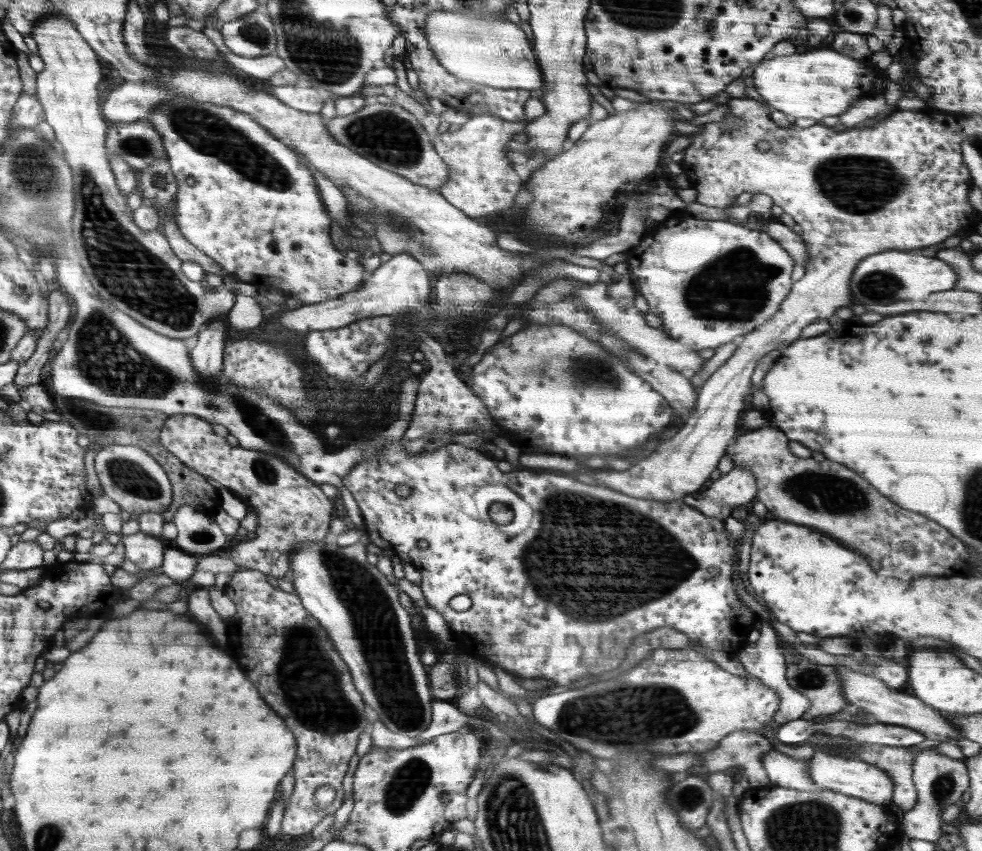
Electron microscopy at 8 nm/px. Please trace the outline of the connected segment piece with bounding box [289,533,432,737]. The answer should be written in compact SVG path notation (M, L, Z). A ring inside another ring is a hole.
M328 536L320 541L304 541L292 553L291 572L294 593L303 599L303 606L319 620L320 625L327 631L335 649L343 657L350 668L351 676L355 679L364 702L372 710L376 710L380 722L392 732L418 736L418 716L420 716L420 732L430 724L430 686L426 670L418 658L416 644L412 642L414 630L410 622L409 612L398 601L398 589L386 579L386 575L378 572L376 565L368 564L364 542L356 542L350 546L340 546L338 539Z

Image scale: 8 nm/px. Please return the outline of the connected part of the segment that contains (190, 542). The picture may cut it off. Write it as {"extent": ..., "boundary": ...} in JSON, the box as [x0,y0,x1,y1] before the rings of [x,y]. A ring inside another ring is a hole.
{"extent":[173,506,228,556],"boundary":[[[184,506],[184,510],[176,513],[173,522],[179,530],[175,541],[185,552],[199,556],[219,554],[220,548],[224,548],[228,542],[216,516],[196,510],[192,506]]]}

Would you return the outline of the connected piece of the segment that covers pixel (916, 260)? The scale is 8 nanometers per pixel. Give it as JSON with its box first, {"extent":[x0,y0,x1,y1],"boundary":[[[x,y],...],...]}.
{"extent":[851,250,958,304],"boundary":[[[888,250],[878,254],[872,254],[871,257],[863,258],[859,267],[855,270],[851,278],[851,295],[854,299],[851,304],[890,304],[896,300],[920,300],[926,299],[929,294],[942,292],[942,290],[952,290],[956,284],[958,276],[956,272],[937,257],[928,257],[918,254],[918,252],[902,252],[902,250]]]}

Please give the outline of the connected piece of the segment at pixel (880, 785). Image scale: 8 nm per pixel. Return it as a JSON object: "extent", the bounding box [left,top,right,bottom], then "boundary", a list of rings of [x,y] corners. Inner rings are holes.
{"extent":[810,746,895,806],"boundary":[[[820,746],[814,749],[810,759],[810,780],[816,783],[818,787],[828,787],[836,792],[864,799],[866,802],[872,802],[879,805],[887,806],[894,800],[895,781],[880,767],[872,765],[856,758],[842,758],[837,755],[828,755]]]}

